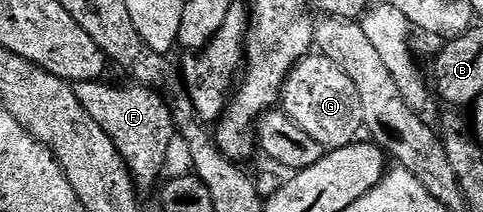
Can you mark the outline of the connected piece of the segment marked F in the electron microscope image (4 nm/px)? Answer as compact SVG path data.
M86 80L83 84L76 84L75 97L81 102L81 106L85 106L89 118L93 118L93 122L97 122L97 126L101 126L105 134L109 134L125 166L131 171L136 189L154 189L157 181L164 175L162 172L167 164L171 139L176 139L177 136L171 109L158 91L136 82L110 84L109 80Z

